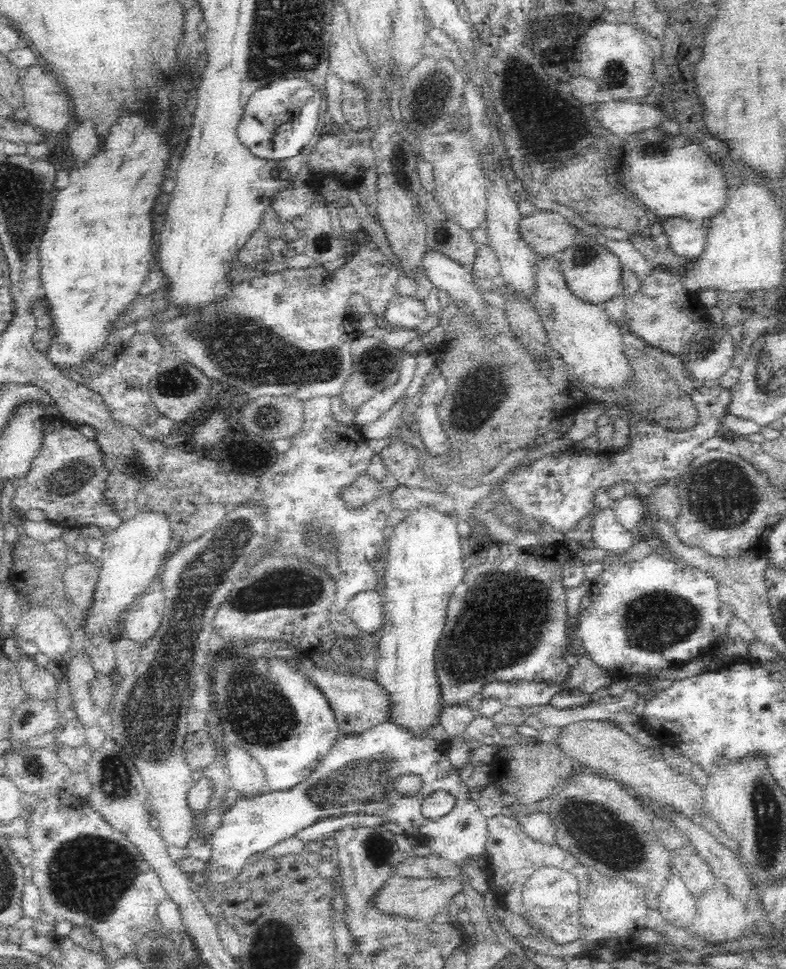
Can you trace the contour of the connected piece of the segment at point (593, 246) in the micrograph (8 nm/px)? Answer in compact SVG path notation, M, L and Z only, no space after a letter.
M589 239L579 242L574 246L570 246L559 256L564 275L566 275L566 282L578 298L602 305L602 303L610 301L614 296L621 294L624 266L620 262L620 258L614 252L608 250L608 246L600 245L600 241Z

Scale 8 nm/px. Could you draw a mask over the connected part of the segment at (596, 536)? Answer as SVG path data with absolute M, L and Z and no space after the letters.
M613 509L592 510L596 514L593 524L593 542L597 548L603 548L610 560L626 554L639 540L640 531L626 530L616 519Z

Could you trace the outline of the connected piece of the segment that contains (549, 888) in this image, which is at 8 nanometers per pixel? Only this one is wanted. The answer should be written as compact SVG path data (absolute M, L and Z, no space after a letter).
M540 867L527 878L521 895L522 914L530 926L530 936L544 938L546 942L556 946L566 946L582 939L580 885L579 880L570 871L556 867Z

